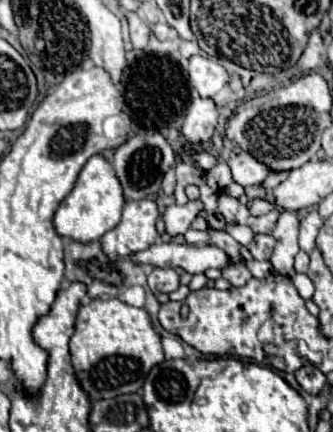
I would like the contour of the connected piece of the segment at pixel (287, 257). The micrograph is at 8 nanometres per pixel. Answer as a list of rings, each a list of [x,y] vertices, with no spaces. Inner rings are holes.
[[[280,209],[280,217],[278,223],[274,225],[274,239],[276,239],[276,247],[274,253],[270,257],[272,267],[282,273],[292,277],[294,275],[294,257],[298,253],[298,217],[292,211],[284,211]]]

